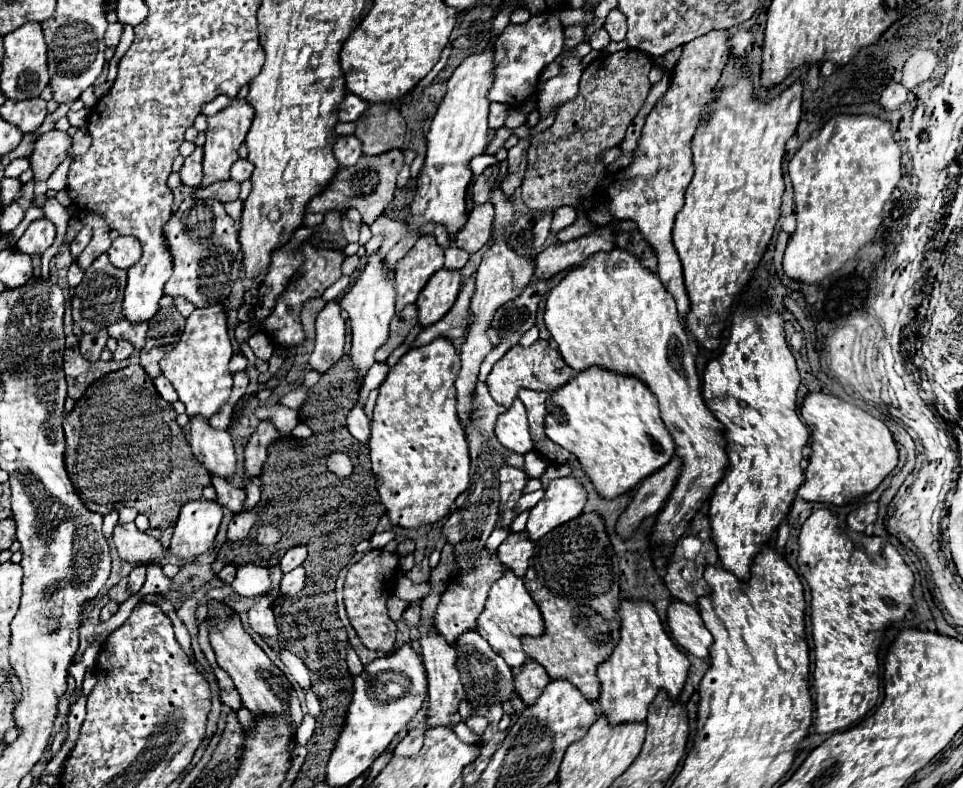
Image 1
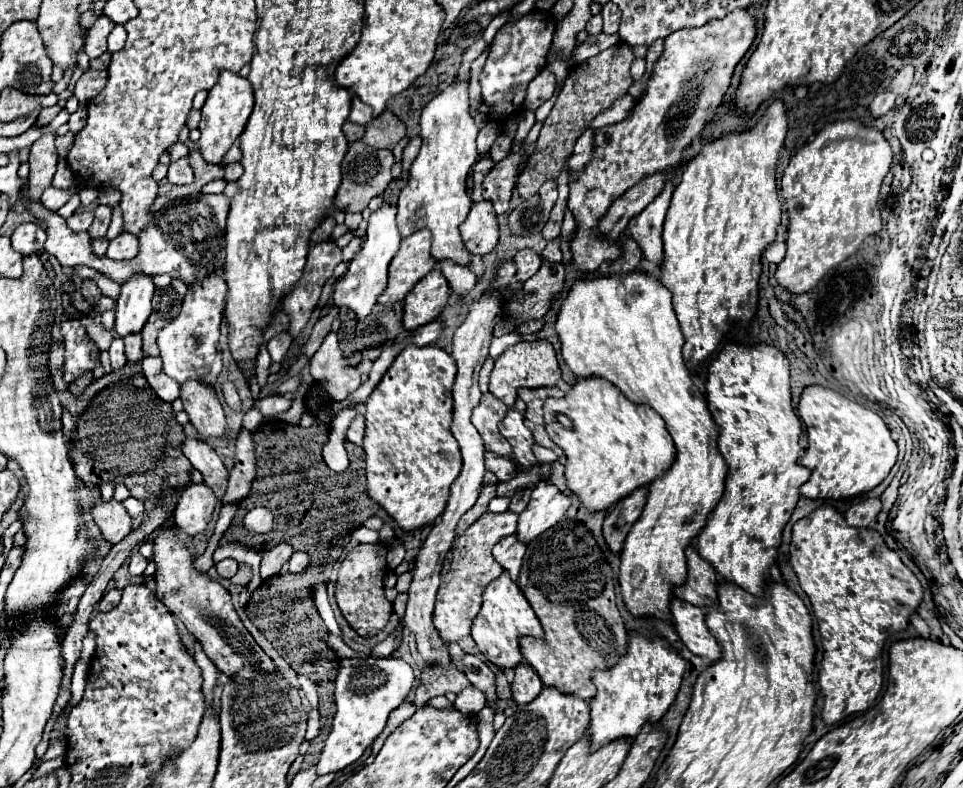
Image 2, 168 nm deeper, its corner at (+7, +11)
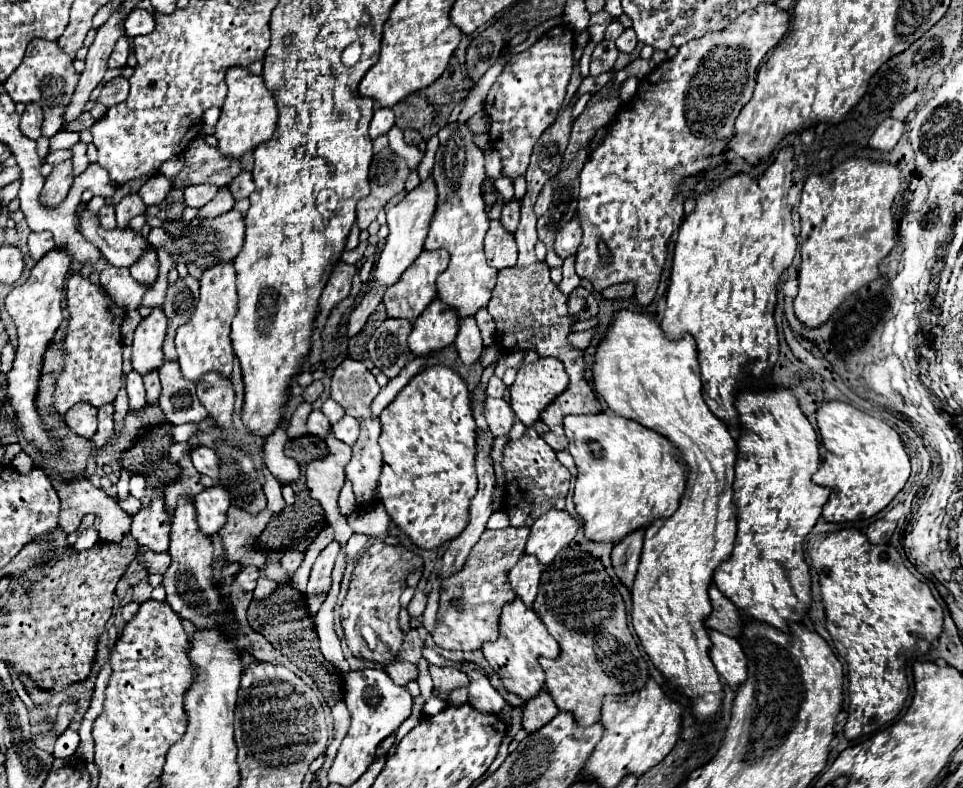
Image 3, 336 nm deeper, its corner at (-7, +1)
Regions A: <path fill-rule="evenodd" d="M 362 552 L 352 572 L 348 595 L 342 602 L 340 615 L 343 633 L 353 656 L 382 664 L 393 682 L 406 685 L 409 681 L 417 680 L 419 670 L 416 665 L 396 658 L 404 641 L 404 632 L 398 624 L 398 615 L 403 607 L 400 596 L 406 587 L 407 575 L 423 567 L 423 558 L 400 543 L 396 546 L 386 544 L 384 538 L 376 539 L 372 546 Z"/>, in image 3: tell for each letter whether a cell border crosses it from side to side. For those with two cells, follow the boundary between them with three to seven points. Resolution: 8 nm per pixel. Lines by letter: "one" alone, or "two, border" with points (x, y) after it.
A: one

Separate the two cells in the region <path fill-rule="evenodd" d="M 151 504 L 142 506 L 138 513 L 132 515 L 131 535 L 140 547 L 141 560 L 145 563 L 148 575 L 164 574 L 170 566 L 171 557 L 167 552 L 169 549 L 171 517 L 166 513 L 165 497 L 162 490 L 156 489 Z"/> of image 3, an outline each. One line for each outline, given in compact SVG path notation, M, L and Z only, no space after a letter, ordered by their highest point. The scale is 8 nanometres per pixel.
M156 489L151 504L142 506L138 513L132 515L131 535L139 547L152 550L158 554L164 554L169 549L171 517L166 513L165 497L162 490Z
M144 547L140 548L141 560L145 563L148 575L164 574L170 566L171 557L166 551L164 554L158 554L152 550L147 550Z

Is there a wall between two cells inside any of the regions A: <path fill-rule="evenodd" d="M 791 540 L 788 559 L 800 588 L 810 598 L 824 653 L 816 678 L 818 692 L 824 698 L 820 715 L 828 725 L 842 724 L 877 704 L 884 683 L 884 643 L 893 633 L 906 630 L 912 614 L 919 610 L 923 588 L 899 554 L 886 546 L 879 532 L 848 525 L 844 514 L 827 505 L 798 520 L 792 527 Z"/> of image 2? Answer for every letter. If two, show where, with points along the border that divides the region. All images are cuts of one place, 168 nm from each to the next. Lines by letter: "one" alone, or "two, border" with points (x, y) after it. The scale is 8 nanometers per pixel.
A: one

